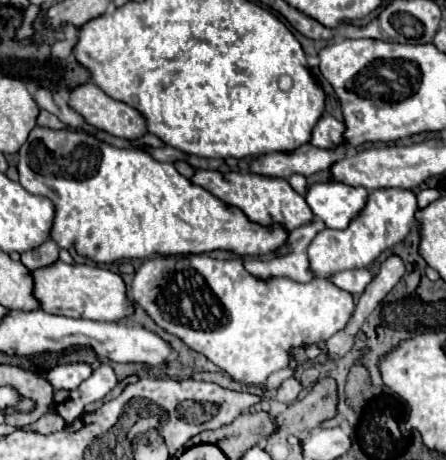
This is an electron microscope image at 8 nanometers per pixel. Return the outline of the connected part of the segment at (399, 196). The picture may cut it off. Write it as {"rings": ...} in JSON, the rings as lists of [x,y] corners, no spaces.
{"rings":[[[381,188],[369,192],[367,204],[345,230],[325,228],[313,238],[313,242],[309,244],[309,262],[313,274],[317,274],[319,278],[329,278],[331,274],[341,270],[369,266],[379,258],[379,254],[405,240],[405,236],[415,226],[415,210],[417,198],[411,190]]]}

